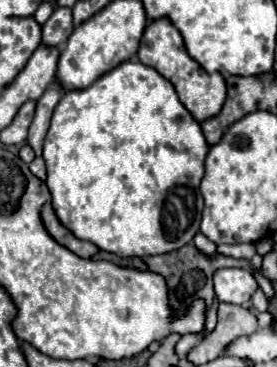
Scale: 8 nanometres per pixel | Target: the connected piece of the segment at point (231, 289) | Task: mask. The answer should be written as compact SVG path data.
M221 268L219 272L215 272L213 282L215 282L215 296L219 302L245 304L257 290L253 274L245 268Z

